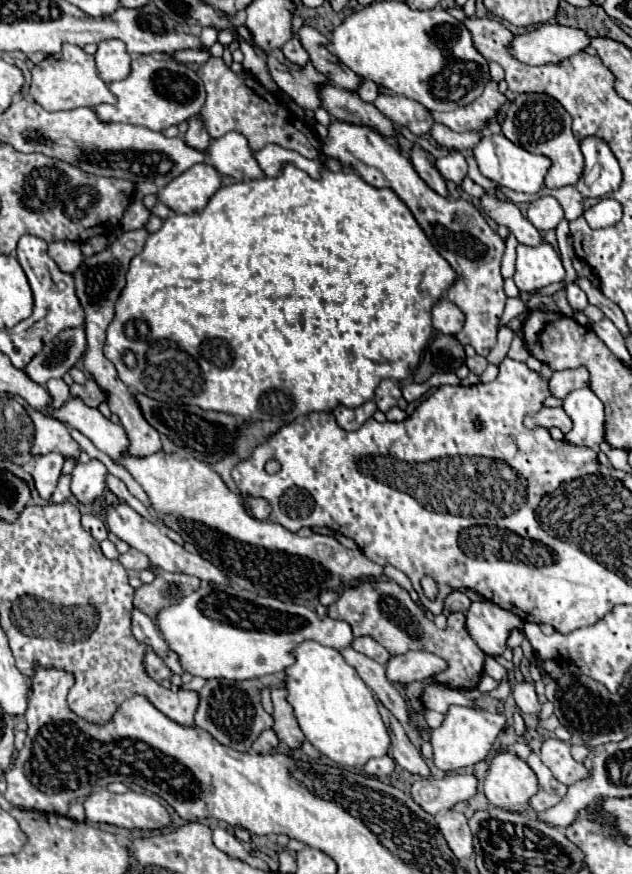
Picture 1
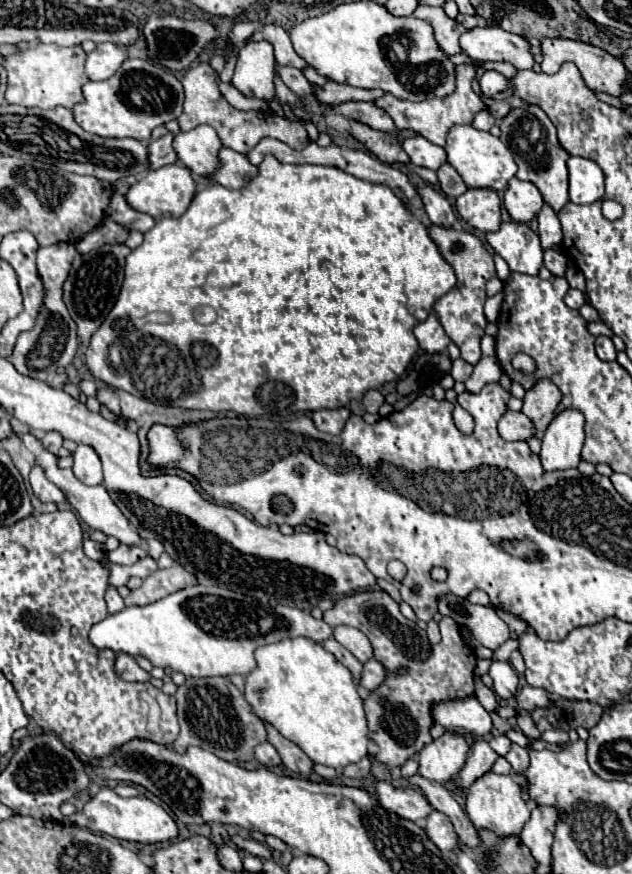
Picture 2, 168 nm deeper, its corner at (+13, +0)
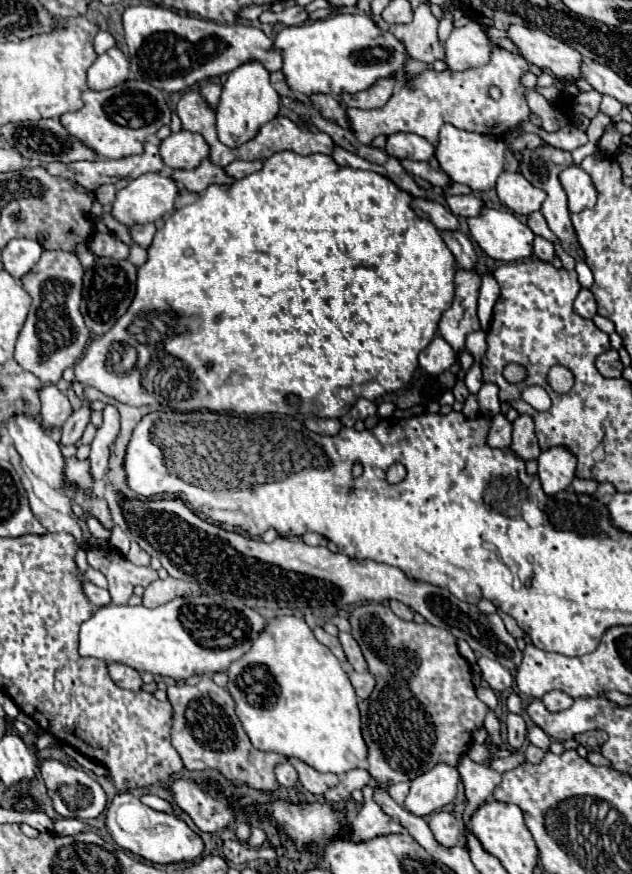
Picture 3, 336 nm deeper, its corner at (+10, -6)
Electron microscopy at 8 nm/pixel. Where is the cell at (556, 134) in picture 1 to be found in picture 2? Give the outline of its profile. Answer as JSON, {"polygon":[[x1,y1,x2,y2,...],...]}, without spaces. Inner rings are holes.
{"polygon":[[529,106,525,110,513,108,501,120,499,130,501,130,501,142,507,146,507,150,513,154,513,160,517,162,517,178,533,182,539,188,543,202,549,204,555,212,559,212,569,202,567,166,565,166,565,162,569,160,569,154,559,144,553,122,539,106]]}

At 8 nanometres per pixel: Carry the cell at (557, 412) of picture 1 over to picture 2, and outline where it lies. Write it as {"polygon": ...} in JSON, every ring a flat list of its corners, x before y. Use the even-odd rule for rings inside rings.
{"polygon":[[505,412,497,424,497,430,505,440,529,440,535,426,523,412]]}

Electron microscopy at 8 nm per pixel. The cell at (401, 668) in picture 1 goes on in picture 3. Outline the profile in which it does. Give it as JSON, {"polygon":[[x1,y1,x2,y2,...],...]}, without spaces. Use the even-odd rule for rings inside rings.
{"polygon":[[352,670,348,676,350,676,350,682,352,682,358,698,364,700,364,698,368,698,372,694,376,680,374,680,374,676,370,672,354,672]]}

